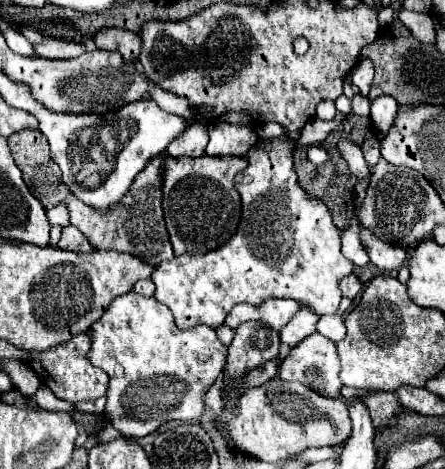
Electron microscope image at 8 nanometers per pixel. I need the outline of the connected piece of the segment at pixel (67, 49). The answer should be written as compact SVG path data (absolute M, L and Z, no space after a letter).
M44 38L42 42L42 50L34 46L36 56L40 58L54 58L54 60L64 60L64 58L76 58L78 54L84 54L86 48L84 44L74 44L74 42L66 42L66 40L58 40L58 38Z

